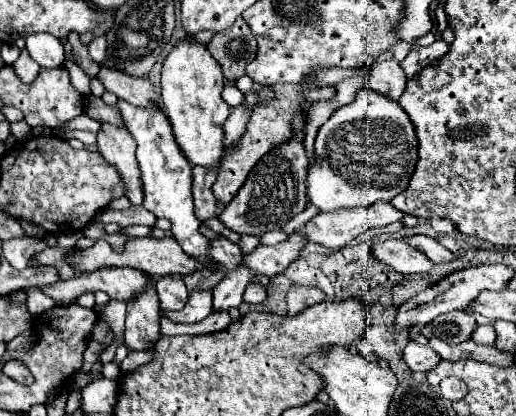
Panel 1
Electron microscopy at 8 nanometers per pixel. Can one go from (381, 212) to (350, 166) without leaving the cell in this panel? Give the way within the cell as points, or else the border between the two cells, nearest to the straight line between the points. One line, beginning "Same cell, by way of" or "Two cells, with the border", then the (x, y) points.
Two cells, with the border (320, 212), (332, 212), (339, 208), (366, 208), (371, 207), (374, 203), (377, 203), (378, 201), (392, 202)

